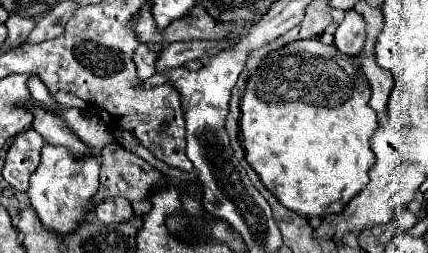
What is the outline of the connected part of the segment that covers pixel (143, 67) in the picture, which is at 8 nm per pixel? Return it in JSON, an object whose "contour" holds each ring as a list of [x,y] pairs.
{"contour":[[[139,46],[133,54],[133,62],[137,66],[137,76],[141,80],[145,78],[151,78],[155,74],[155,58],[157,58],[157,52],[151,52],[149,46]]]}

